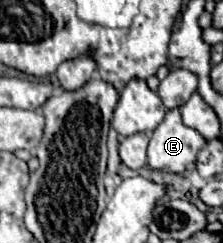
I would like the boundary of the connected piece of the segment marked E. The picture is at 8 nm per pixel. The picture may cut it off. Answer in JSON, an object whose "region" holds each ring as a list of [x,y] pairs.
{"region":[[[177,108],[167,110],[163,122],[155,128],[147,162],[153,170],[183,172],[195,162],[195,154],[207,144],[207,140],[193,128],[181,122],[181,112]]]}

